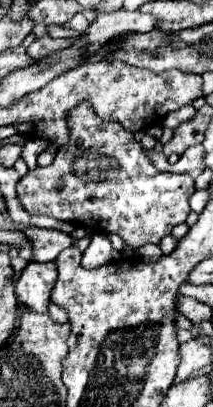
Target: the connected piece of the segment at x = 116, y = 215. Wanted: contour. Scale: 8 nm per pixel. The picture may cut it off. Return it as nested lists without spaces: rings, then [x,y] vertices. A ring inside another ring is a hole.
[[[81,101],[77,107],[73,107],[67,113],[67,127],[69,127],[69,143],[67,147],[59,147],[53,163],[49,167],[37,167],[35,171],[27,173],[17,183],[17,199],[29,213],[49,215],[59,221],[69,221],[73,225],[87,227],[93,233],[115,233],[131,247],[139,249],[145,243],[159,243],[165,235],[171,233],[171,229],[179,223],[185,223],[189,209],[189,199],[197,191],[195,181],[187,173],[171,173],[171,171],[159,171],[151,157],[143,151],[143,147],[135,141],[131,131],[125,131],[123,125],[115,119],[99,119],[95,115],[95,109],[89,101]],[[73,159],[101,159],[97,161],[99,167],[75,167]],[[105,159],[117,159],[119,169],[109,167],[109,173],[103,173],[99,169],[105,169]]]

